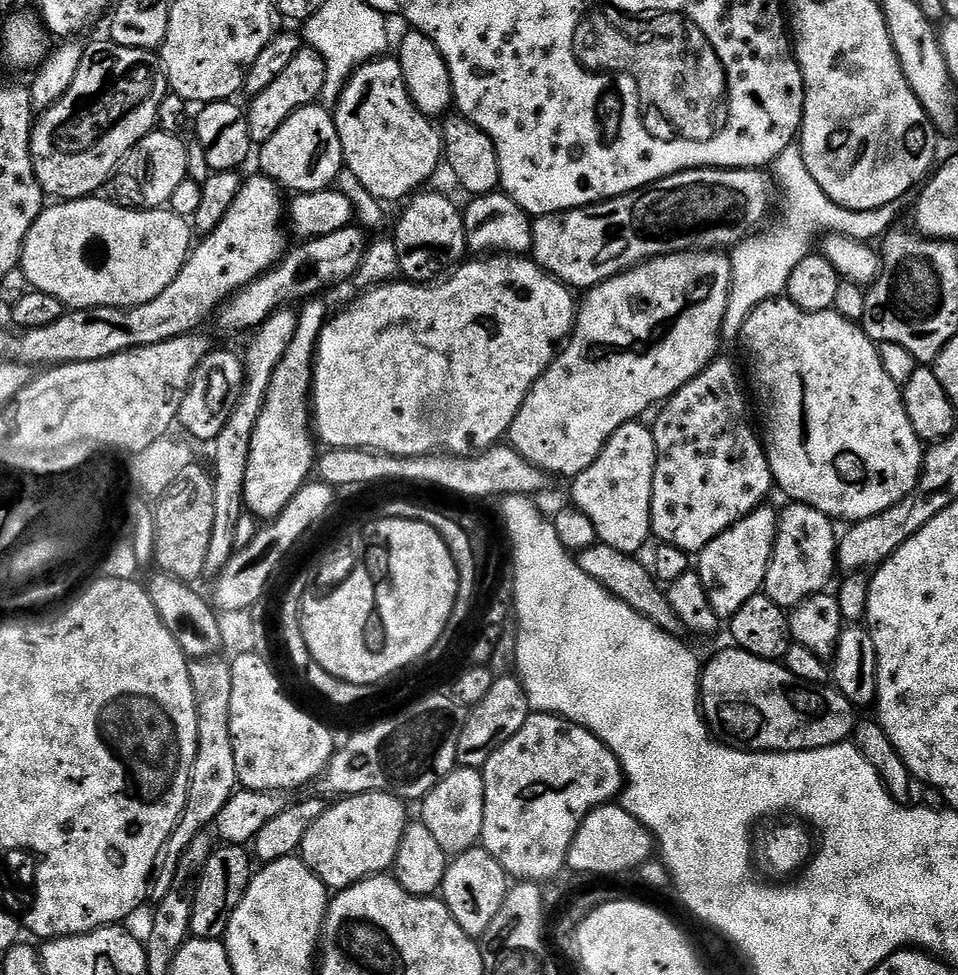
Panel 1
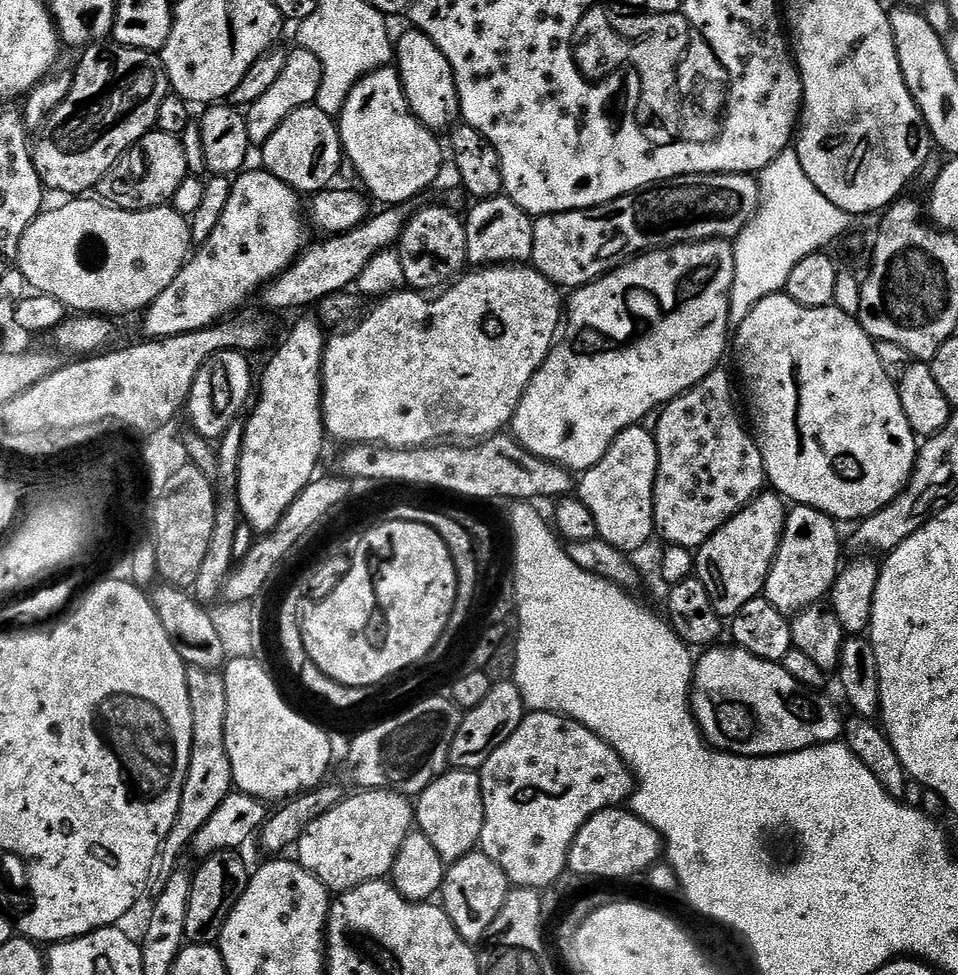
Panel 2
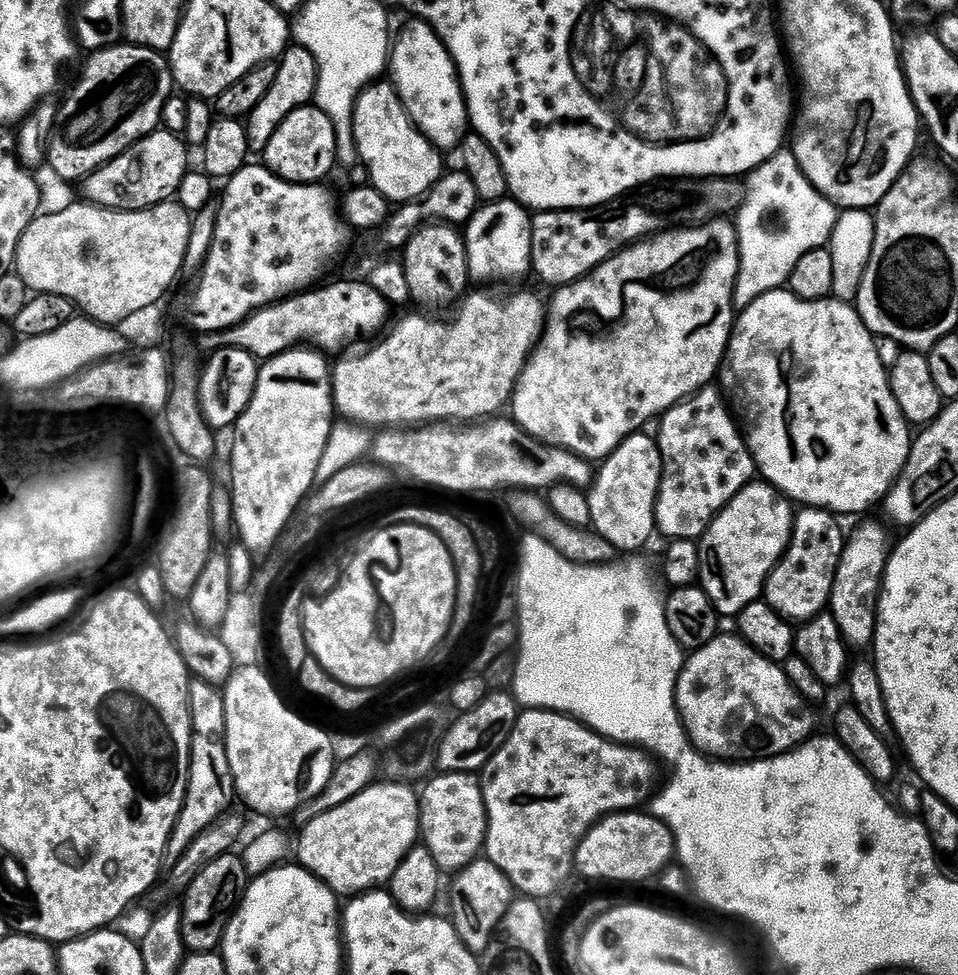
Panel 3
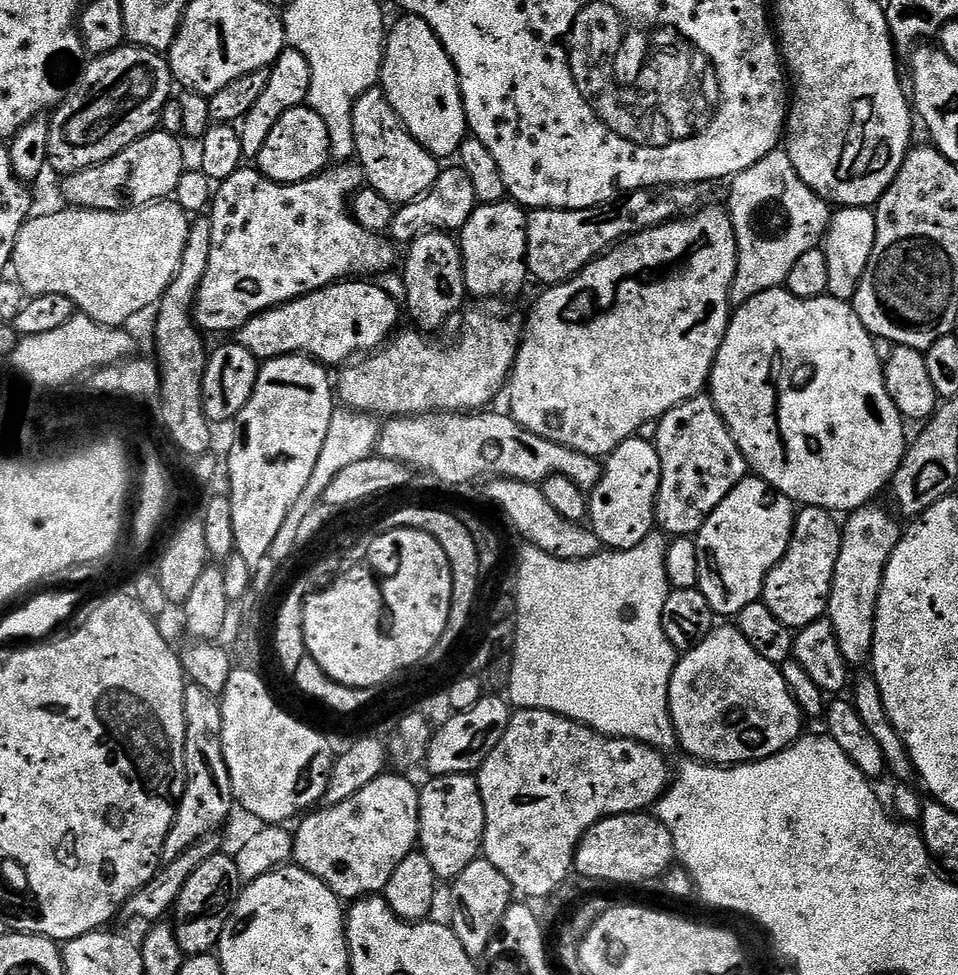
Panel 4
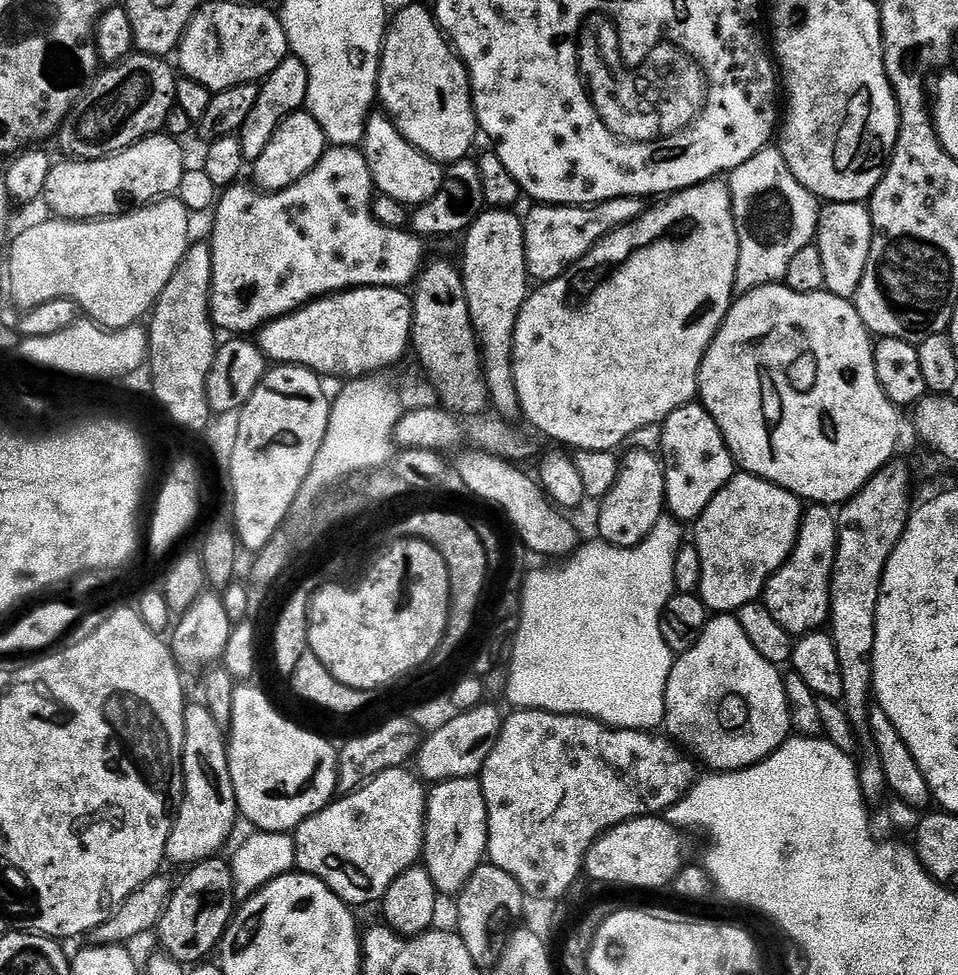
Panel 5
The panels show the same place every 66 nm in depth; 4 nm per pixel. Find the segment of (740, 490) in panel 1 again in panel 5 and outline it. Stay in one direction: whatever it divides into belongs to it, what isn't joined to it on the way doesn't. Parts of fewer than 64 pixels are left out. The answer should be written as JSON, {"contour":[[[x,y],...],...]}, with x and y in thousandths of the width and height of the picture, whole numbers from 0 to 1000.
{"contour":[[[730,412],[714,414],[693,430],[688,471],[693,477],[693,516],[707,534],[725,535],[741,519],[745,507],[754,503],[769,487],[770,477],[758,457],[749,433],[741,429]]]}

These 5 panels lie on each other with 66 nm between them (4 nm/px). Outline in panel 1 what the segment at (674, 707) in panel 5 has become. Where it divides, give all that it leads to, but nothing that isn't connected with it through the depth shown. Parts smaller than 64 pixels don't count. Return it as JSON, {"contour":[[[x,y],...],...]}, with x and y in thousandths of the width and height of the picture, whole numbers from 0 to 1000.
{"contour":[[[760,663],[760,666],[749,670],[739,681],[736,680],[732,688],[731,696],[732,708],[732,729],[742,750],[753,759],[760,763],[761,766],[767,766],[778,770],[787,771],[839,771],[846,768],[858,768],[862,765],[882,762],[892,750],[896,741],[896,734],[892,734],[892,723],[889,723],[879,711],[874,709],[872,705],[846,702],[837,698],[837,696],[829,695],[825,691],[823,685],[807,677],[791,675],[789,672],[783,671],[781,668],[775,668],[767,663]]]}

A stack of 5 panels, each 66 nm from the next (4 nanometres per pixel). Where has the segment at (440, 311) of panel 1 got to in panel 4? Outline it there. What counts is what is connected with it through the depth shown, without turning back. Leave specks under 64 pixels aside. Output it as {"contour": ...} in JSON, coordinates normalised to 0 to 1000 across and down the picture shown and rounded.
{"contour":[[[493,320],[484,328],[480,350],[469,357],[447,353],[446,344],[433,339],[419,339],[408,352],[385,364],[381,373],[368,372],[356,381],[360,382],[355,386],[353,406],[364,419],[397,429],[436,427],[441,423],[493,425],[508,419],[525,398],[527,401],[543,359],[544,333],[542,336],[537,329],[509,320]]]}

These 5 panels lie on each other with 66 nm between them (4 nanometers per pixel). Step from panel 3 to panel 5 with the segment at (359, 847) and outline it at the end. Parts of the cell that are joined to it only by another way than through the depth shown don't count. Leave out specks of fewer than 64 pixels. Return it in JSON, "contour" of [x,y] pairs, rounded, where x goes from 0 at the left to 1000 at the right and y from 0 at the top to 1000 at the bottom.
{"contour":[[[419,786],[389,796],[371,812],[348,819],[341,829],[313,844],[307,850],[309,890],[320,894],[323,898],[333,901],[350,919],[354,919],[364,929],[388,927],[391,923],[392,926],[400,924],[411,901],[431,889],[443,873],[445,808],[442,808],[444,805],[433,795],[430,797],[426,790],[425,787]]]}

